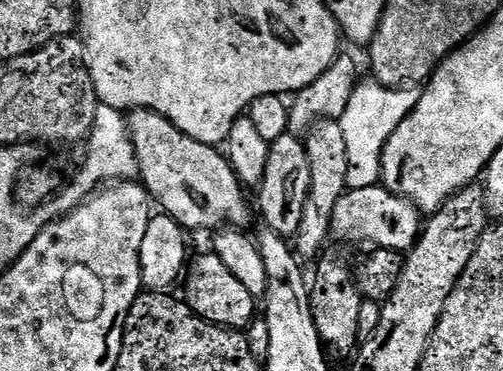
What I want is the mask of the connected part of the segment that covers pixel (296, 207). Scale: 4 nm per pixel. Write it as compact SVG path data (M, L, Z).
M289 133L282 135L278 139L276 139L274 142L271 142L270 147L271 147L270 158L267 159L266 175L262 179L262 183L260 184L260 188L258 190L258 196L260 196L260 209L259 209L259 205L258 205L258 213L259 213L259 216L260 216L260 213L262 216L264 216L264 219L265 219L264 223L265 223L265 226L267 228L272 229L278 235L281 235L281 237L283 237L285 239L290 239L296 235L297 231L301 227L302 211L305 210L306 199L308 198L308 191L309 191L309 187L310 187L310 161L309 161L309 156L306 155L306 149L305 149L304 141L299 136L292 135Z

